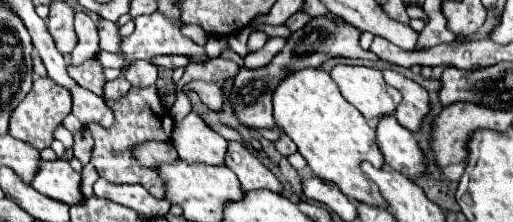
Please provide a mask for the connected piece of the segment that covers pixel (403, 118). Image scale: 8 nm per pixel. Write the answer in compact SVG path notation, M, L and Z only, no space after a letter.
M382 69L382 75L384 75L384 81L388 81L392 87L396 87L402 93L402 101L398 103L394 117L406 129L416 131L420 127L422 117L428 113L426 89L394 69Z

